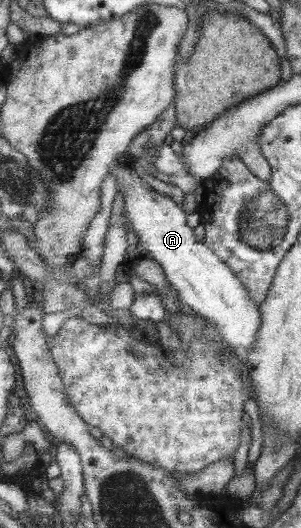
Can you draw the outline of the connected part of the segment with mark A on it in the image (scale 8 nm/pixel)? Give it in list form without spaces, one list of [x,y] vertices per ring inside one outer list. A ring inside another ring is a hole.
[[[118,162],[112,166],[112,173],[115,175],[115,182],[119,193],[124,193],[126,199],[125,214],[134,229],[138,233],[140,245],[162,266],[167,274],[171,286],[177,290],[179,300],[186,303],[196,315],[210,321],[210,326],[222,336],[222,340],[228,343],[230,348],[242,354],[249,353],[258,342],[258,332],[262,328],[261,309],[250,297],[245,284],[242,284],[241,277],[230,269],[230,266],[218,257],[213,248],[205,242],[197,239],[195,230],[188,226],[188,214],[180,208],[174,200],[164,193],[159,194],[149,186],[142,177],[138,175],[127,163]]]

